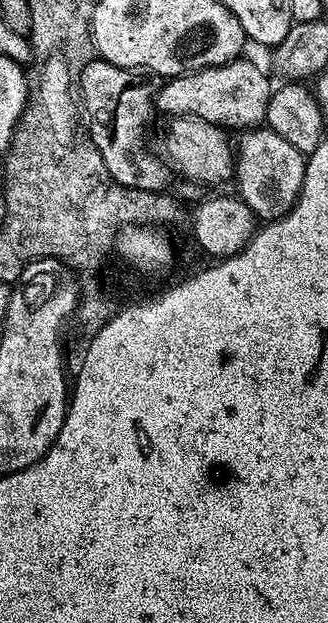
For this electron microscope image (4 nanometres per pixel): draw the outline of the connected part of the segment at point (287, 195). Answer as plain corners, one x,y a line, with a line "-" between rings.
256,126
240,131
237,136
235,150
235,175
234,183
239,183
237,195
249,206
249,210
254,212
260,221
270,222
280,220
284,214
299,200
301,186
305,182
305,170
307,162
304,153
297,150
290,142
285,142
281,134
277,134
266,126

